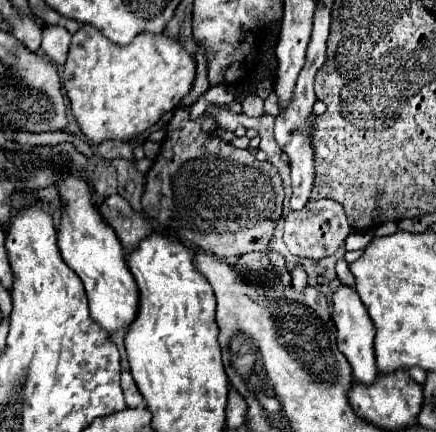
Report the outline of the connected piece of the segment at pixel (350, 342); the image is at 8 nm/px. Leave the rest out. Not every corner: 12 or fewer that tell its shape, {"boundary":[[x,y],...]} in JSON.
{"boundary":[[342,284],[332,296],[340,352],[354,378],[376,378],[374,324]]}

